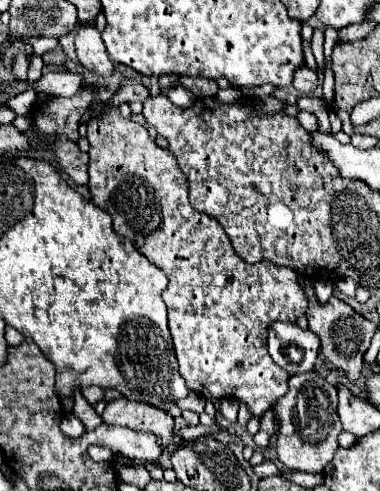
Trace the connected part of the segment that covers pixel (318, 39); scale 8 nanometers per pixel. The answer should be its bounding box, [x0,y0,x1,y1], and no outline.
[312,30,324,70]

